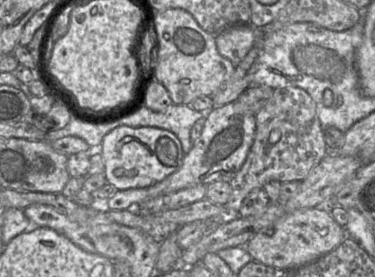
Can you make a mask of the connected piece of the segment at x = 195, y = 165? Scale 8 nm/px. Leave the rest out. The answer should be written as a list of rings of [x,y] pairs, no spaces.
[[[232,102],[220,107],[214,107],[206,114],[206,122],[200,137],[184,155],[181,167],[164,180],[145,188],[117,190],[107,199],[106,207],[110,210],[128,210],[145,200],[172,193],[197,184],[207,185],[216,180],[233,178],[243,166],[256,132],[256,114],[250,112],[238,102]]]

